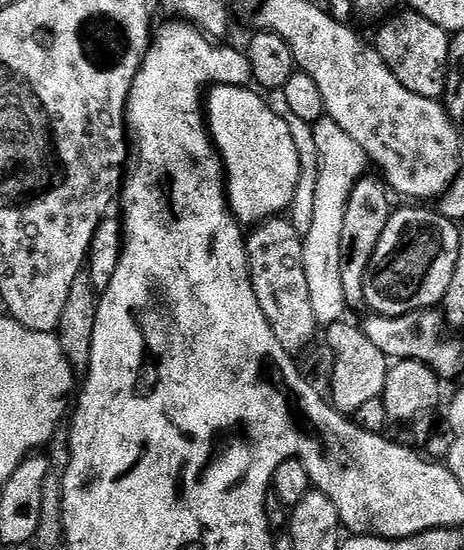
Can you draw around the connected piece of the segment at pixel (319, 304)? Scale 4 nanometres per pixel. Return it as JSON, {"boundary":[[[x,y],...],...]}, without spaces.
{"boundary":[[[329,118],[313,125],[315,150],[320,158],[317,195],[314,196],[314,219],[310,230],[303,235],[303,267],[306,271],[310,302],[313,305],[317,325],[328,327],[341,321],[347,313],[342,287],[341,244],[343,217],[350,192],[357,180],[365,175],[370,159],[364,149],[354,143],[342,128]]]}

